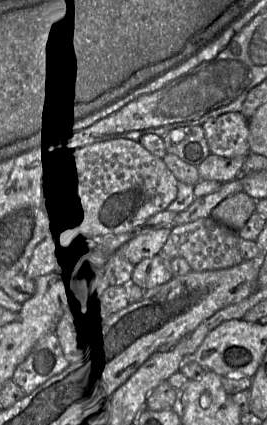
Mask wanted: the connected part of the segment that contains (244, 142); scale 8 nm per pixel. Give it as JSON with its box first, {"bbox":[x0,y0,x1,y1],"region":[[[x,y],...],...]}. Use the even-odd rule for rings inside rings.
{"bbox":[201,112,250,158],"region":[[[229,112],[210,118],[201,126],[211,154],[233,158],[250,153],[249,119],[241,112]]]}

